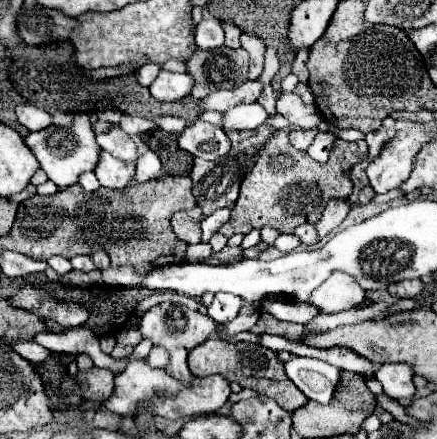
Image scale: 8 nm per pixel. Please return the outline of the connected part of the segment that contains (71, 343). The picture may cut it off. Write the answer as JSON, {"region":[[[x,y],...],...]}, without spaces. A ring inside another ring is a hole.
{"region":[[[75,327],[75,329],[67,329],[63,333],[41,333],[41,335],[35,335],[35,341],[47,349],[51,349],[53,353],[69,353],[69,355],[77,355],[77,353],[87,353],[91,355],[93,363],[97,367],[109,367],[111,371],[119,373],[119,369],[123,369],[129,361],[123,359],[123,361],[115,361],[111,355],[105,355],[101,349],[99,349],[99,339],[97,335],[87,329],[87,327]]]}

